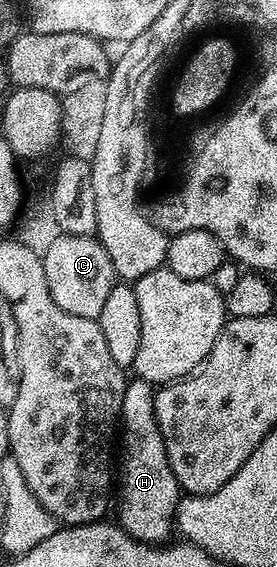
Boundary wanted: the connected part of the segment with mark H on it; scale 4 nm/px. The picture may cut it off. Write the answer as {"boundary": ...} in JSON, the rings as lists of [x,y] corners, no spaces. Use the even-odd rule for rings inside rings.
{"boundary":[[[132,378],[125,383],[118,421],[122,429],[118,440],[118,523],[135,540],[163,545],[174,532],[176,505],[182,499],[182,489],[178,478],[174,478],[174,470],[170,470],[170,458],[166,458],[166,446],[154,410],[155,401],[153,385],[145,380]]]}

